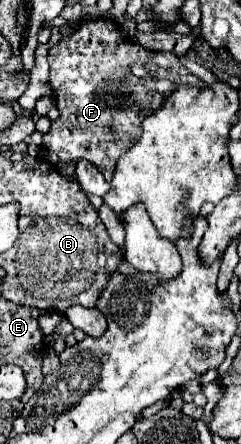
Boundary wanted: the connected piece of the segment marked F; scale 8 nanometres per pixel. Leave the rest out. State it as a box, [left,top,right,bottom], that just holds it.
[43,18,203,182]

